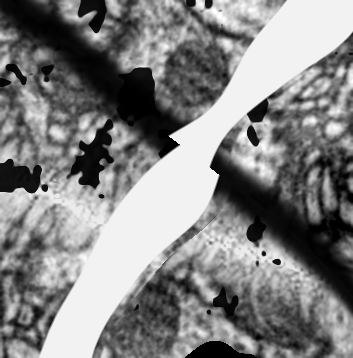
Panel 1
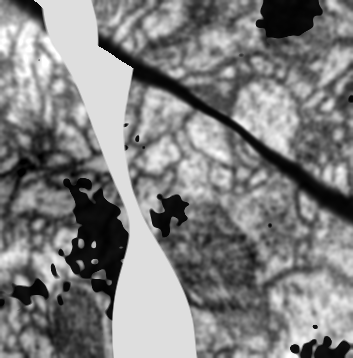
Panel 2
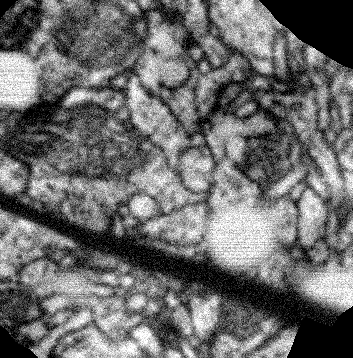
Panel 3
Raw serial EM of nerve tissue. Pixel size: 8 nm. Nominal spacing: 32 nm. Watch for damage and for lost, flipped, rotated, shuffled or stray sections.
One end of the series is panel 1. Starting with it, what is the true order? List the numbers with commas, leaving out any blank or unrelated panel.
1, 3, 2

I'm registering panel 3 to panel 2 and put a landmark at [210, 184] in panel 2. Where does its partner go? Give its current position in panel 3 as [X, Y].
[145, 195]

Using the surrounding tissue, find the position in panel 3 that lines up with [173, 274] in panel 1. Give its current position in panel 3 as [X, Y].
[119, 76]

